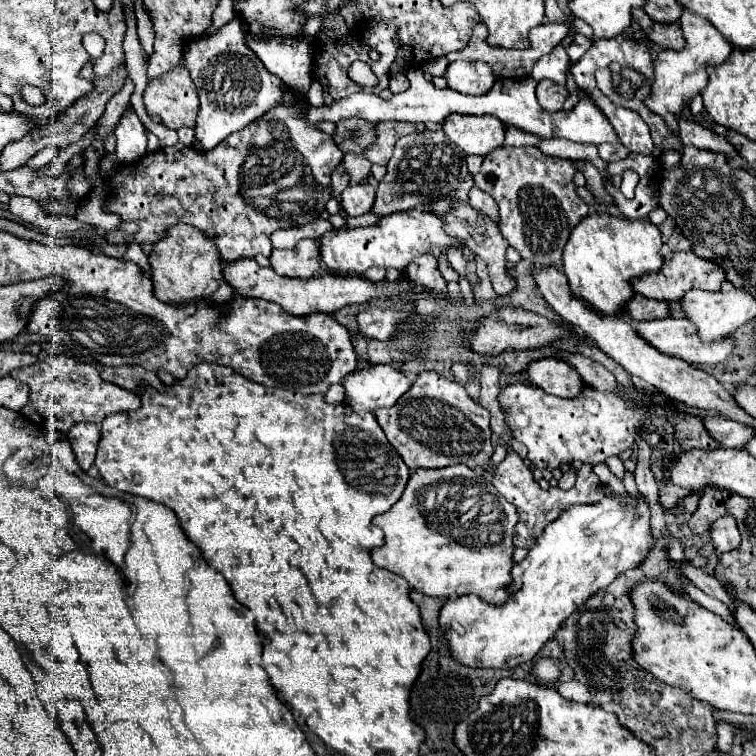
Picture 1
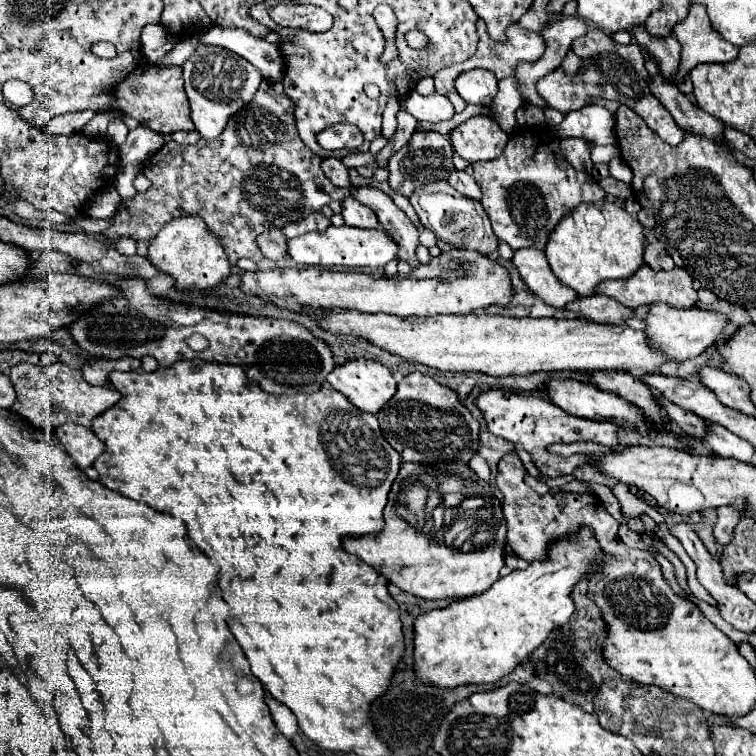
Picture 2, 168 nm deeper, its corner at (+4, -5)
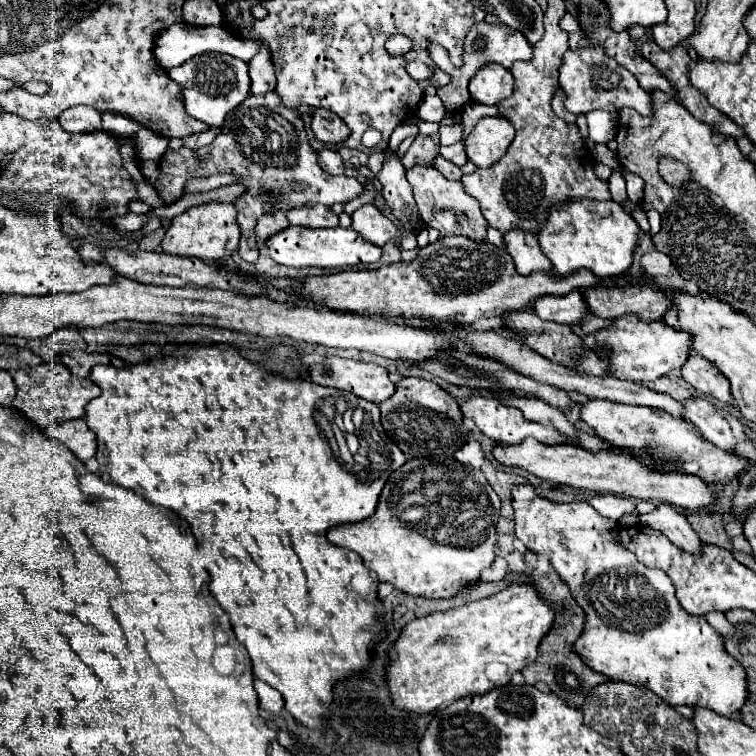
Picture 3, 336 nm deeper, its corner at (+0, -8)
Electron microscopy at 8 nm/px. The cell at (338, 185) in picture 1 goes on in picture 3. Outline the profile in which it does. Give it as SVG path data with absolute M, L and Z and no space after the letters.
M334 150L318 152L318 164L328 174L344 174L344 162L342 162L340 154Z

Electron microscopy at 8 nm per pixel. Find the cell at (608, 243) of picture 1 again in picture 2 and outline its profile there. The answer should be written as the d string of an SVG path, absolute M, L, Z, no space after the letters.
M580 203L548 235L544 255L554 275L578 295L588 297L606 279L628 279L644 265L644 229L638 219L614 203Z

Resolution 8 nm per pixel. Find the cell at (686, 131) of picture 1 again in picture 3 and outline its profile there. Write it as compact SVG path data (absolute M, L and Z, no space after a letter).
M578 48L576 52L568 50L564 54L564 62L560 66L560 88L566 94L564 106L572 114L584 114L592 110L608 110L618 112L620 108L636 108L642 116L652 116L652 96L650 92L644 92L632 76L632 72L620 68L616 60L612 60L602 48Z

